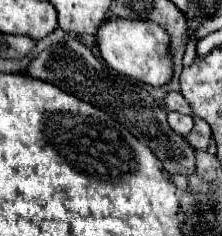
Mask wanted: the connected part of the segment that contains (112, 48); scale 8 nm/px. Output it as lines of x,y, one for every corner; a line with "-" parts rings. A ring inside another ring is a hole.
108,18
96,32
96,48
104,62
122,76
130,76
152,86
162,86
172,78
170,38
158,24
130,18

